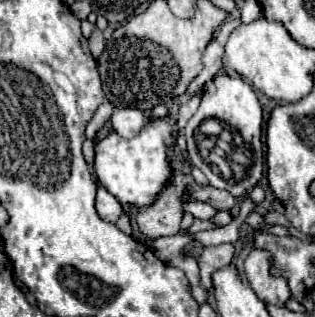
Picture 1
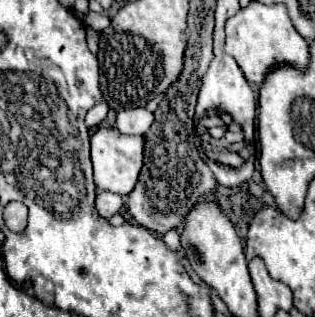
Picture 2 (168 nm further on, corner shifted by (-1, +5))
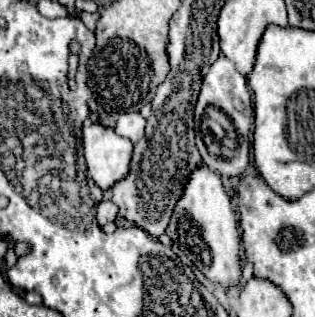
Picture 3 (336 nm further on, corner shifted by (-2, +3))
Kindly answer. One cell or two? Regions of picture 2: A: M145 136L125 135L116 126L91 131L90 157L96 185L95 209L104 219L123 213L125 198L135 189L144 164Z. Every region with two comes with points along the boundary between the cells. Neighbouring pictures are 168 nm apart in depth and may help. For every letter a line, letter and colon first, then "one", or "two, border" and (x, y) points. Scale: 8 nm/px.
A: two, border (97, 189), (115, 192), (124, 199)

